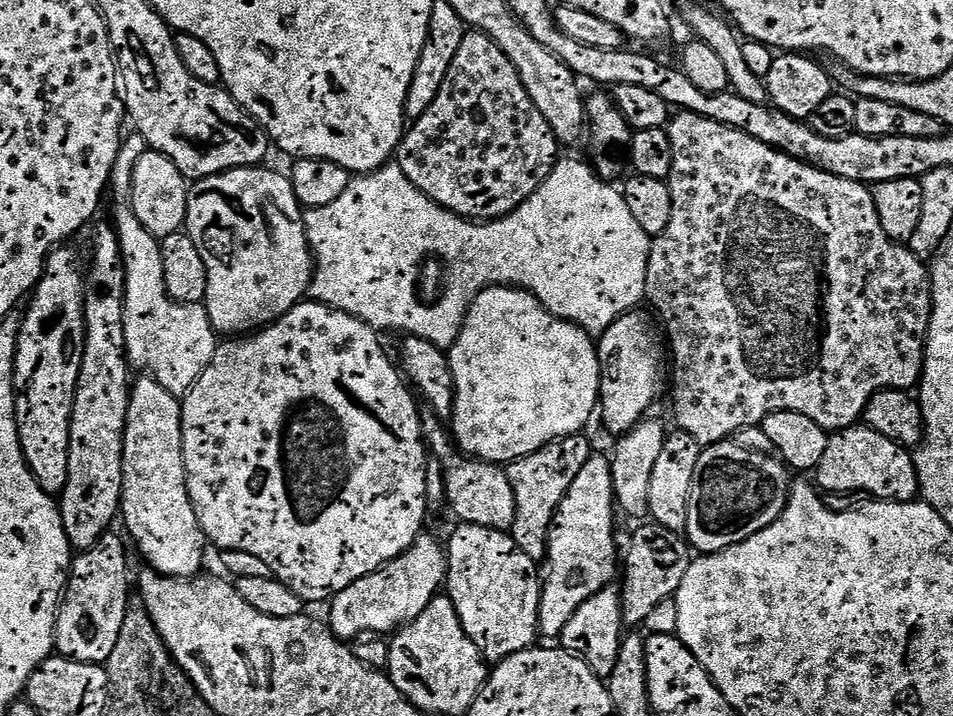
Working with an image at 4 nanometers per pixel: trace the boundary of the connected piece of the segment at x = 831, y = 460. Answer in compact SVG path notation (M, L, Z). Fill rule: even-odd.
M867 426L844 428L829 435L822 462L814 470L814 480L825 493L869 492L869 497L878 500L901 502L912 502L920 496L913 453Z

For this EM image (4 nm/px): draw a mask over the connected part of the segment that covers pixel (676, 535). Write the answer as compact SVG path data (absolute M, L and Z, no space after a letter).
M644 522L640 529L632 536L632 549L628 552L628 569L623 569L624 588L620 592L622 598L622 610L624 611L624 623L629 629L636 630L639 624L644 624L664 603L675 597L678 586L682 586L682 578L686 578L686 570L691 566L694 559L690 551L690 545L679 532L666 530L666 526L655 522Z

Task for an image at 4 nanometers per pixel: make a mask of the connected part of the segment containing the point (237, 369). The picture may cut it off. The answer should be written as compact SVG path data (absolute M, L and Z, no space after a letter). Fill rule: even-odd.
M301 302L275 324L269 324L255 334L228 338L217 343L214 358L210 358L198 382L182 400L180 413L186 482L190 502L198 514L207 543L217 544L224 552L246 550L246 554L262 558L262 562L270 566L272 575L290 586L290 590L294 590L294 594L298 594L305 602L331 601L333 596L354 582L380 571L394 558L403 556L405 550L412 547L412 543L421 539L423 532L420 531L428 516L430 452L425 444L422 415L416 409L417 397L410 391L394 360L392 365L391 358L384 353L376 336L379 336L377 329L371 328L357 316L351 316L349 312L340 312L315 302Z

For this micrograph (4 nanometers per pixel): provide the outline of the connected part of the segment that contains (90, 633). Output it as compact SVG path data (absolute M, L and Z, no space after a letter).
M109 534L103 536L94 547L88 548L86 551L79 553L75 558L76 561L71 561L70 575L66 581L66 587L64 589L63 597L60 601L60 611L56 613L56 647L55 651L61 656L65 656L67 660L77 660L78 662L86 662L87 664L102 664L107 665L110 654L114 654L114 646L118 646L118 634L122 634L122 626L124 621L128 619L130 615L130 609L128 609L128 587L133 587L134 580L128 577L128 548L124 545L125 537L123 535L115 536L115 534Z

